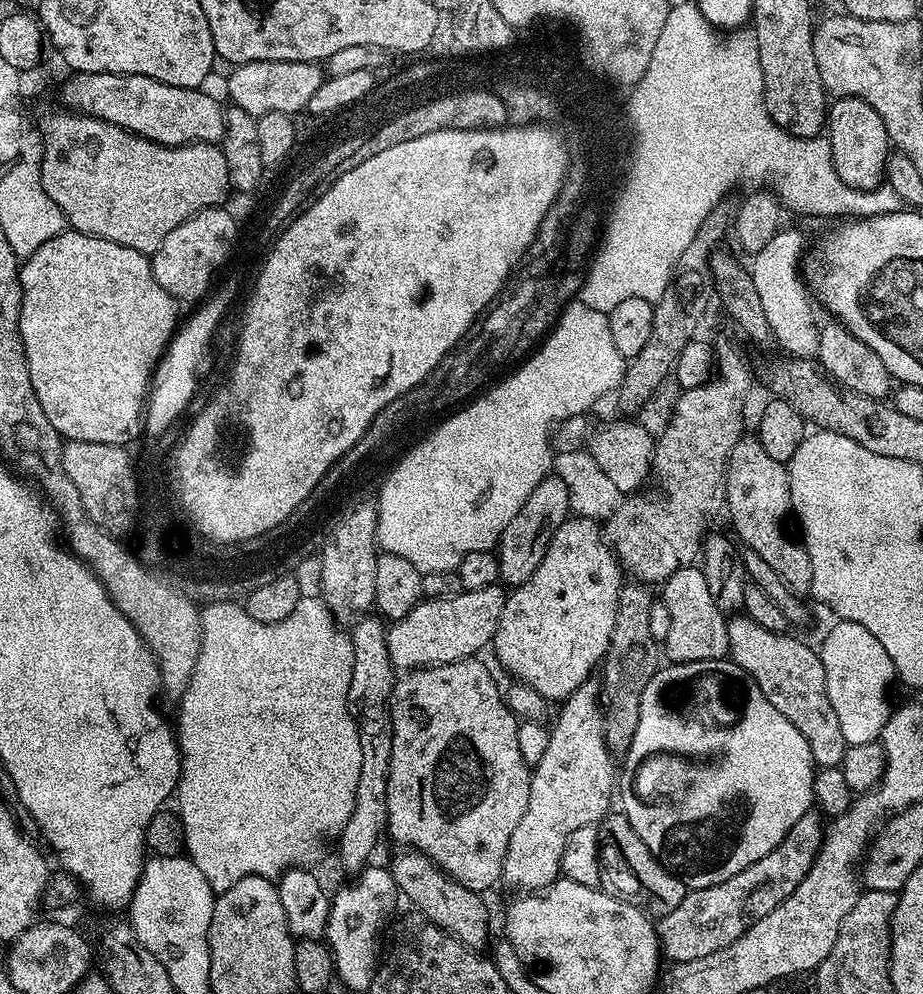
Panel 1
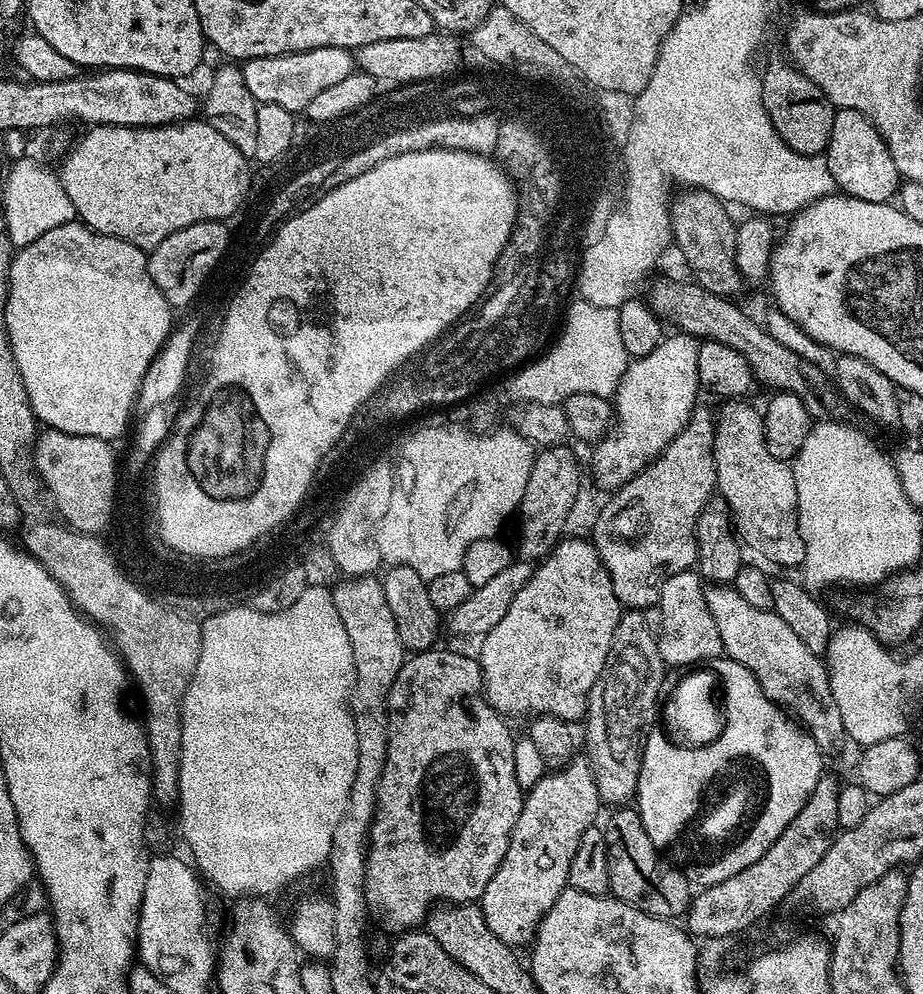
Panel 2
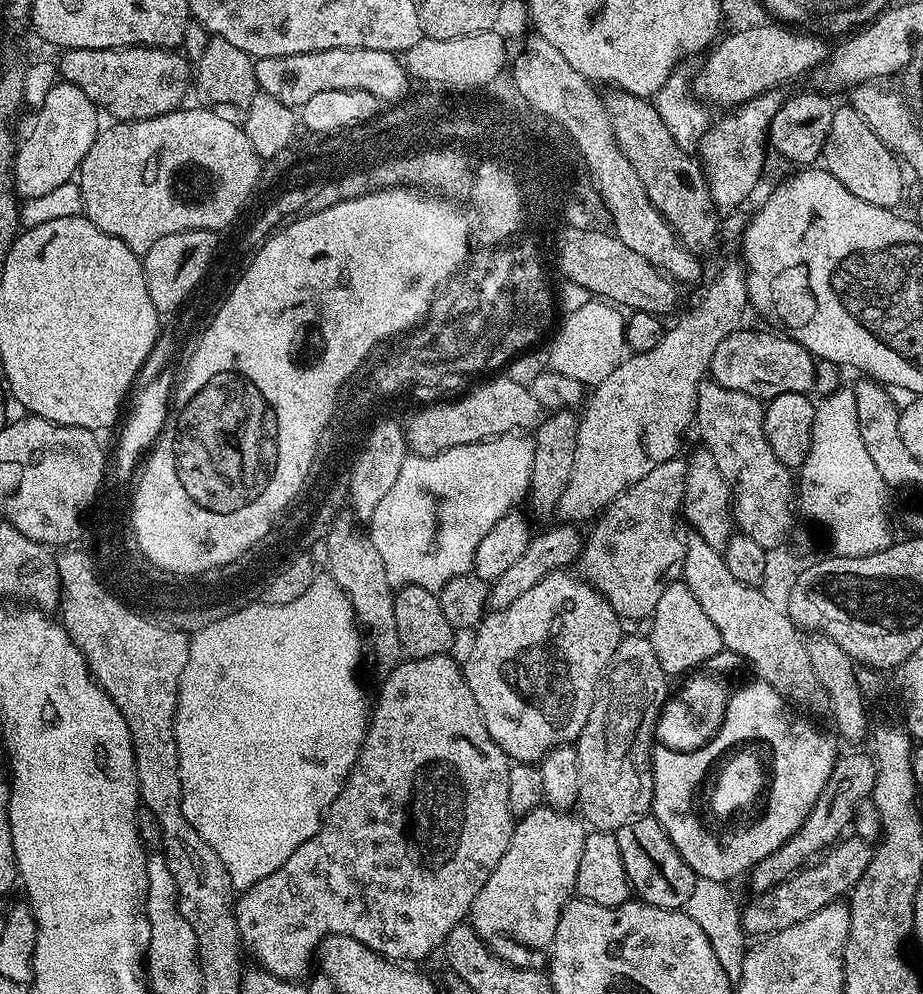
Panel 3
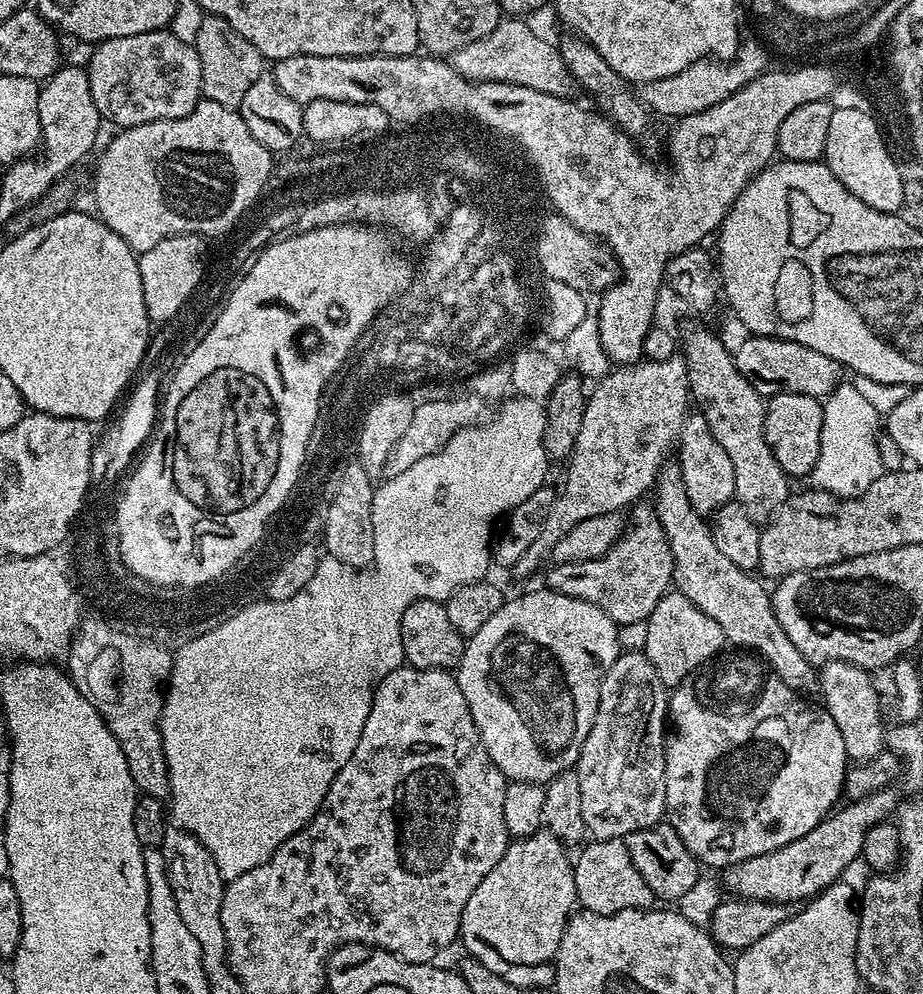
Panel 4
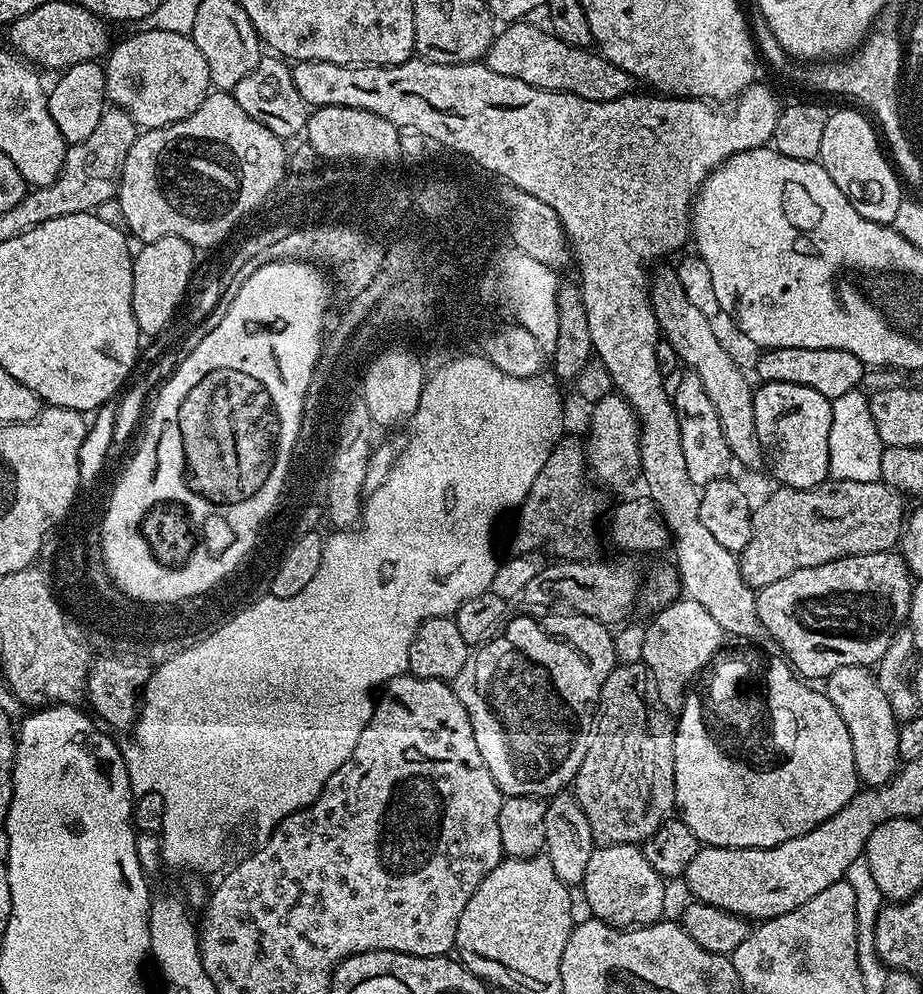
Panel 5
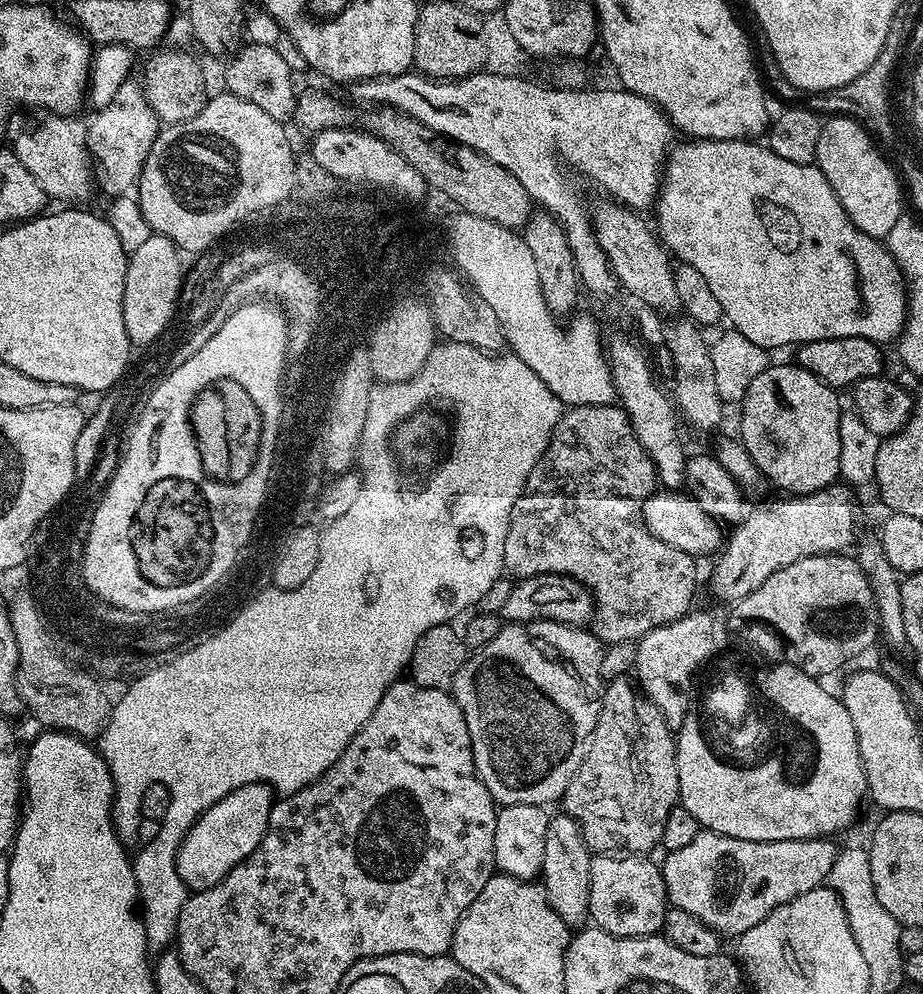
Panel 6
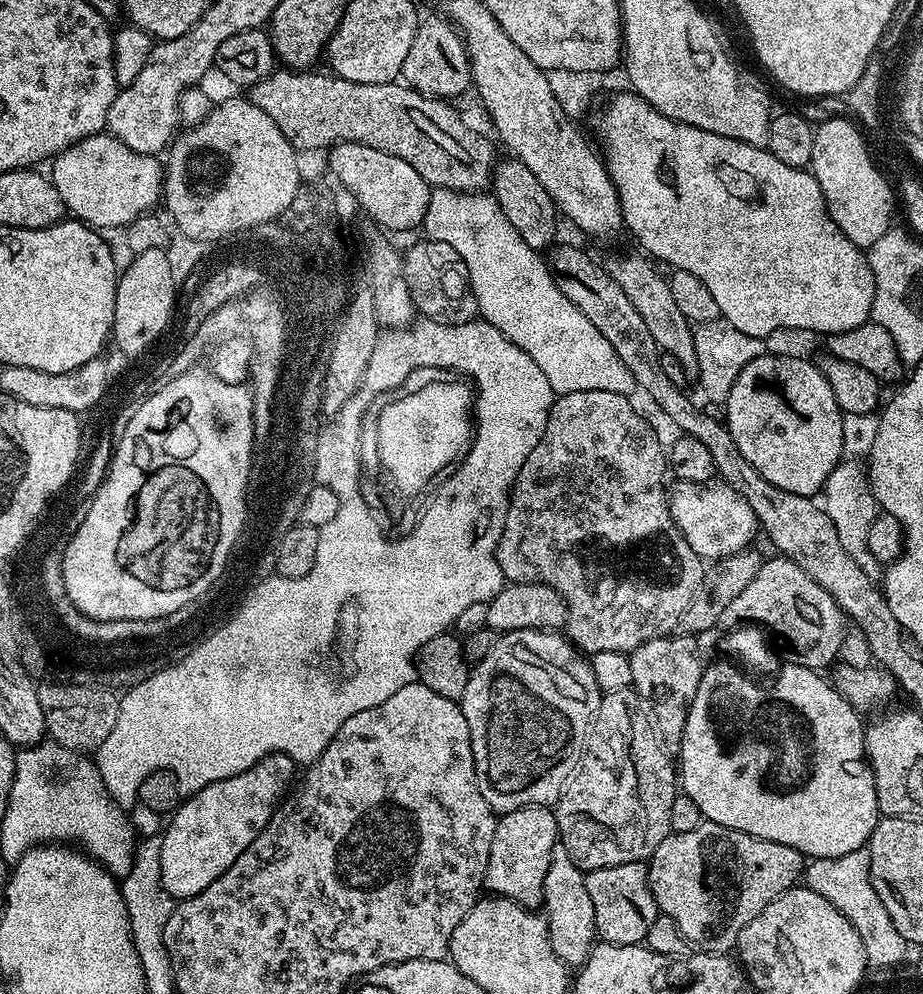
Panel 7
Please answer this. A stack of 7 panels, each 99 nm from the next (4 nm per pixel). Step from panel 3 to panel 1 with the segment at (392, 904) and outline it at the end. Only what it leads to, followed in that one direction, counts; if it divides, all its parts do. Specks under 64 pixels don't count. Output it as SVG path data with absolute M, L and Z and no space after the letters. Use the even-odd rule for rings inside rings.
M480 658L439 664L433 668L408 670L392 687L392 721L394 722L394 750L390 754L390 770L386 786L387 835L389 837L392 835L405 849L425 852L446 875L452 880L457 880L462 886L481 894L487 893L487 888L495 880L499 881L503 877L506 850L510 846L510 837L514 835L514 830L518 827L518 821L522 818L522 814L526 814L526 802L530 802L530 782L532 781L530 765L522 758L522 750L518 750L520 720L508 709L501 685L496 685L495 678L488 673L487 666L480 661Z

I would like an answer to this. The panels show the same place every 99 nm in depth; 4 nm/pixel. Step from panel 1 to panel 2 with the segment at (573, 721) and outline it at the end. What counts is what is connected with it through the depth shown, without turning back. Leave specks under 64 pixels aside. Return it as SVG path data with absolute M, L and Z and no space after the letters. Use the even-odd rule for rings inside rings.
M573 758L557 770L549 771L533 788L527 789L524 805L518 814L518 822L510 834L510 846L498 866L494 870L494 878L486 885L486 890L478 901L482 914L486 918L486 926L502 938L502 942L512 945L513 949L531 945L536 939L536 930L542 918L554 906L554 902L568 887L570 862L574 862L574 850L578 850L578 842L582 842L582 834L597 823L596 815L602 809L600 791L592 773L592 765L584 758Z

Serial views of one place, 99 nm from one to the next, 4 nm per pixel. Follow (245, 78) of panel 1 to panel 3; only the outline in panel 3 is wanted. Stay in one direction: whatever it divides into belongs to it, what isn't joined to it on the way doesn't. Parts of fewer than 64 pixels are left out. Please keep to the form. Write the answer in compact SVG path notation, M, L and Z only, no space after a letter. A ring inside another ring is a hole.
M339 48L289 56L262 56L256 60L257 89L270 94L270 98L278 98L278 102L293 110L299 110L314 94L322 94L322 90L367 90L381 102L397 102L407 87L408 76L401 57L386 50Z

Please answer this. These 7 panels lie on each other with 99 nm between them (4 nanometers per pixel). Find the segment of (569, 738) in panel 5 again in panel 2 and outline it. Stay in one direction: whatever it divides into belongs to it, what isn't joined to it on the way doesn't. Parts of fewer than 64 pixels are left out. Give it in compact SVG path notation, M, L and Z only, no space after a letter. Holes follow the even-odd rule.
M561 539L556 549L533 567L530 582L514 594L502 622L479 641L480 672L484 676L484 696L505 717L557 716L580 722L588 710L588 695L606 666L610 642L622 615L622 605L614 594L612 576L600 560L591 539Z

